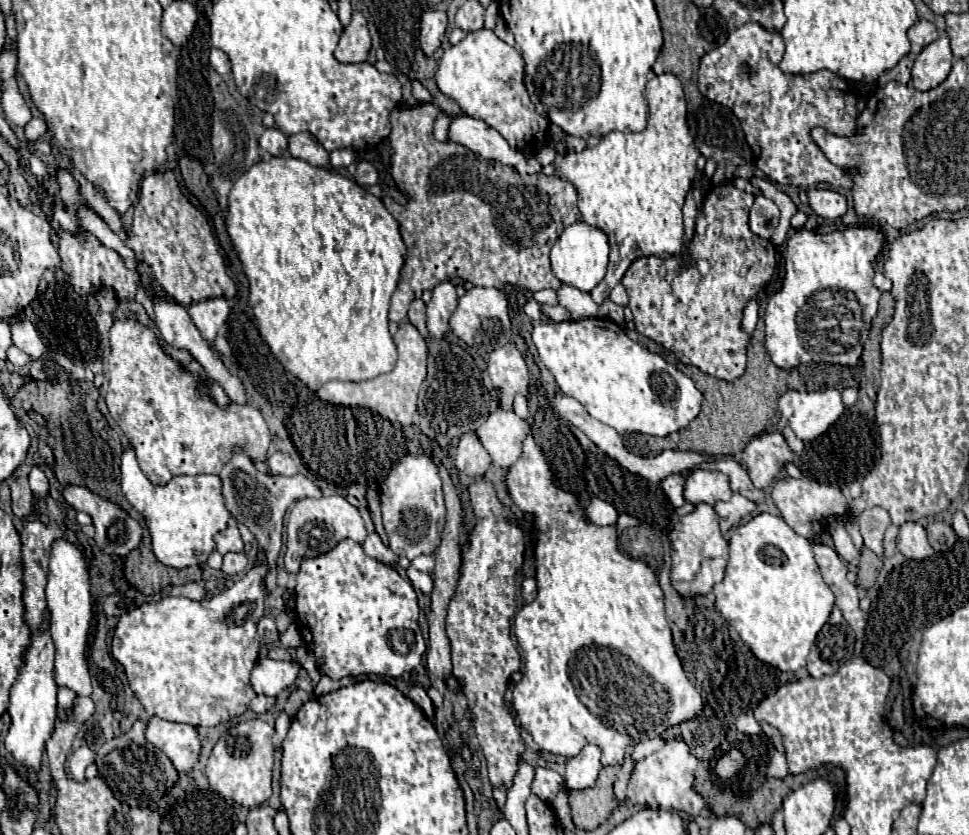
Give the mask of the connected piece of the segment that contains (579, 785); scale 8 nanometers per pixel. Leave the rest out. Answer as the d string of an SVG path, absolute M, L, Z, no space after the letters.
M586 745L576 757L566 761L564 783L568 789L588 789L596 783L600 771L600 749L596 745Z

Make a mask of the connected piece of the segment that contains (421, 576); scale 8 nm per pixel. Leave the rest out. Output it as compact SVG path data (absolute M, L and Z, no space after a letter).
M412 565L406 569L406 573L408 573L408 579L412 581L412 585L414 585L414 589L416 591L422 591L424 595L428 595L430 591L432 591L432 577L430 575L426 575L426 573L420 573L418 569L414 569Z

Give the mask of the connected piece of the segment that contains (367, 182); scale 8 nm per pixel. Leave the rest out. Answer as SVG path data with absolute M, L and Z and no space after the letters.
M362 161L356 169L356 183L362 187L370 187L370 185L378 185L378 173L374 169L374 165L370 165L368 161Z

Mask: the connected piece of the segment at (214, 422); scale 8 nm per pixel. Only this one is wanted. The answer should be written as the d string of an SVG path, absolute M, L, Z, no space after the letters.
M136 319L114 321L110 347L110 383L104 399L110 415L134 445L140 469L152 483L166 485L174 475L220 473L230 461L234 445L240 445L252 459L266 459L270 431L260 411L236 403L220 409L208 397L206 385L164 353L152 329Z

